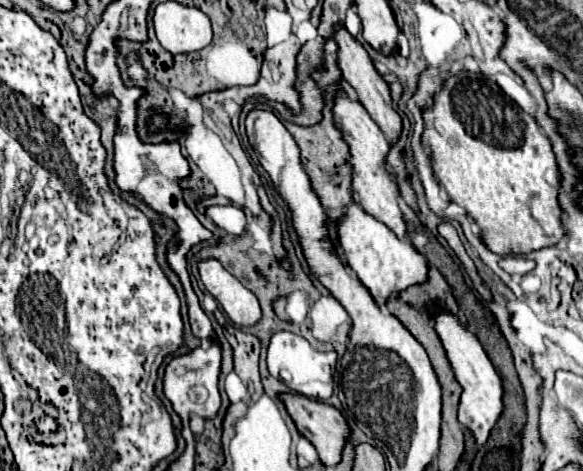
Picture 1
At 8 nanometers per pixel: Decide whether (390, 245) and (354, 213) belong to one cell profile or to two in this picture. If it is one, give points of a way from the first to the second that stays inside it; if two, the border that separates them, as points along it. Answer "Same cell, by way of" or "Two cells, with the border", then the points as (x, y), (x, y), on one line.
Same cell, by way of (374, 231)

